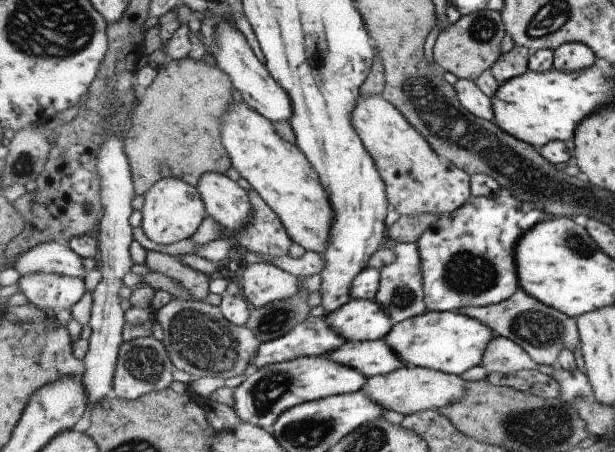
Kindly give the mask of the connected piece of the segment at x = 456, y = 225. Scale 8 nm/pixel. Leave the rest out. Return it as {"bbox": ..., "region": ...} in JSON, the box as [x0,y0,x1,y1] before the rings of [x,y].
{"bbox":[417,193,553,312],"region":[[[507,193],[494,195],[492,198],[471,196],[460,210],[453,212],[453,215],[440,214],[437,223],[434,223],[417,241],[422,260],[428,312],[454,312],[462,307],[493,306],[510,299],[521,287],[516,259],[518,243],[526,235],[526,231],[534,229],[538,223],[550,217],[553,216],[548,215],[536,203],[522,201]]]}

